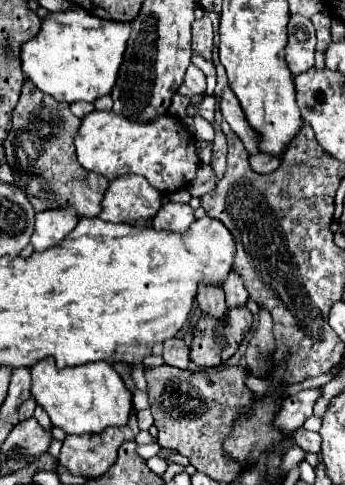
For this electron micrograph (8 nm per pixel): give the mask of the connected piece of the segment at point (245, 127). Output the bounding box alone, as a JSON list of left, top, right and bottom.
[219,88,259,154]

